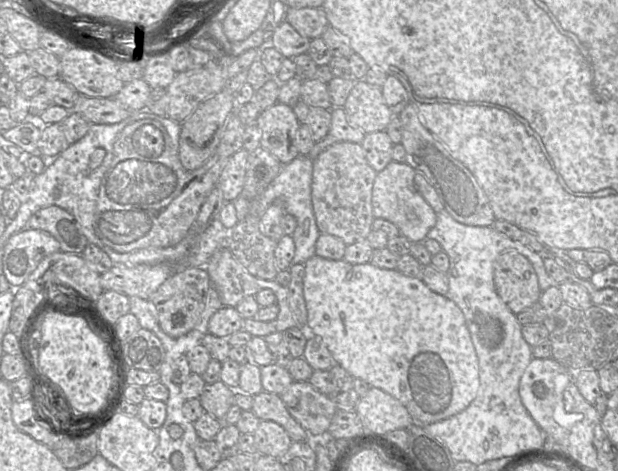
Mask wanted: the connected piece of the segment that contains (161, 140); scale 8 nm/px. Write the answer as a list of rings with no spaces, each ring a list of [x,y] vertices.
[[[235,110],[214,155],[202,167],[188,171],[160,122],[142,119],[126,126],[114,144],[113,161],[99,188],[94,214],[97,237],[120,253],[179,244],[191,232],[203,203],[218,185],[227,161],[243,148],[245,127]]]

